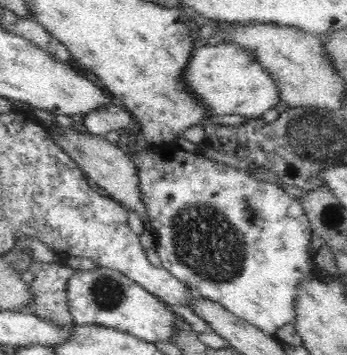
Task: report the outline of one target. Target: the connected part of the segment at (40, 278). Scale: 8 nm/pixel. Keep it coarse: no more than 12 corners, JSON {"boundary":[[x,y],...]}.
{"boundary":[[33,263],[28,312],[74,325],[67,300],[68,264]]}

